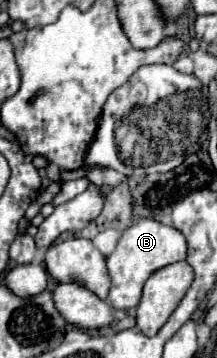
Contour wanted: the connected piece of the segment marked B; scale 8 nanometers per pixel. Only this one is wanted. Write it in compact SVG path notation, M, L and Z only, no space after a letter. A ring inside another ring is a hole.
M140 219L136 221L134 225L130 225L114 253L106 259L106 267L110 271L110 277L112 277L112 287L110 287L110 295L108 295L108 303L114 307L114 309L130 309L130 307L136 307L138 301L140 301L140 295L142 295L142 285L144 281L160 267L166 267L170 263L176 263L176 261L184 261L186 259L186 237L170 227L170 225L164 225L156 219Z

